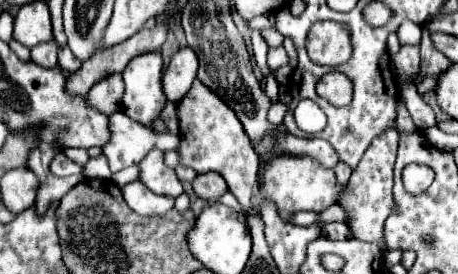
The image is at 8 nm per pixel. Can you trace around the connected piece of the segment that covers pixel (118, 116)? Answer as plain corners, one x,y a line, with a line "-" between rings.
123,112
109,114
109,140
101,146
109,160
111,172
139,164
145,154
157,146
159,150
177,150
179,138
171,132
153,132
139,122
129,120

